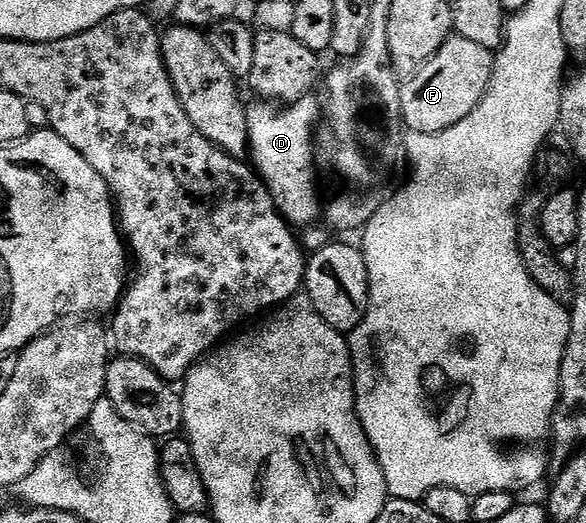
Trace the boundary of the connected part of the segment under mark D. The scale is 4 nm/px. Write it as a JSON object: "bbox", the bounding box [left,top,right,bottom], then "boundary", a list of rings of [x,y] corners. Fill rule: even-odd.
{"bbox":[246,97,320,229],"boundary":[[[307,97],[296,101],[295,103],[283,106],[279,109],[277,106],[271,105],[265,101],[255,102],[255,107],[252,105],[246,107],[246,124],[248,125],[248,137],[250,142],[248,144],[249,154],[252,156],[254,154],[254,160],[252,160],[253,166],[256,168],[257,174],[260,176],[263,183],[266,184],[268,190],[270,190],[270,196],[274,198],[274,206],[278,209],[278,214],[286,220],[287,224],[291,228],[299,229],[298,227],[306,227],[309,223],[319,222],[320,219],[320,203],[318,207],[318,183],[314,180],[314,159],[316,163],[316,130],[314,131],[314,126],[320,123],[320,103],[314,100],[314,97]]]}

